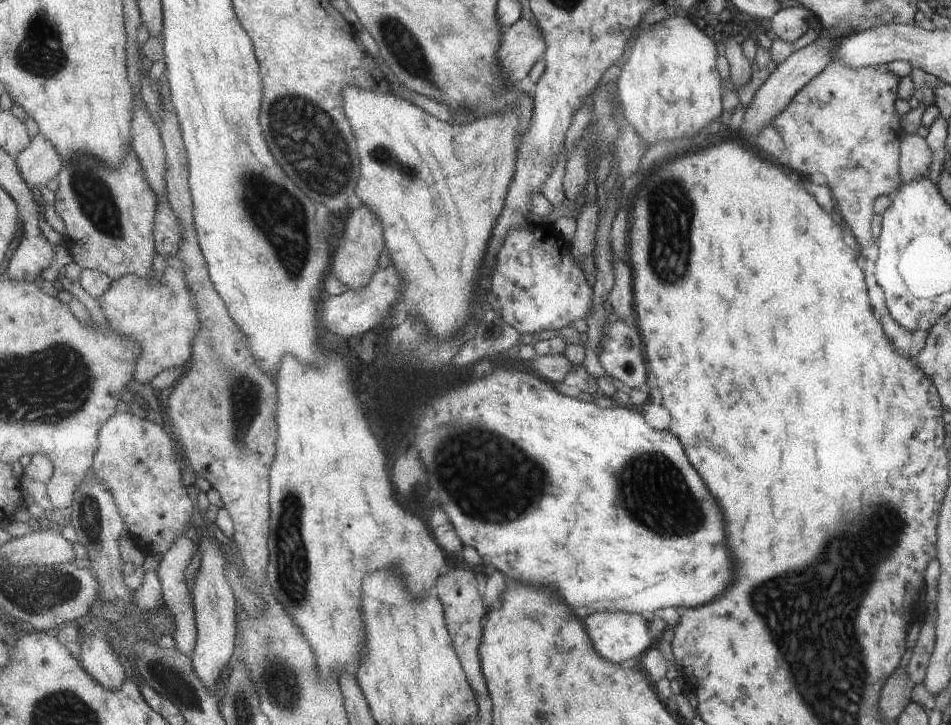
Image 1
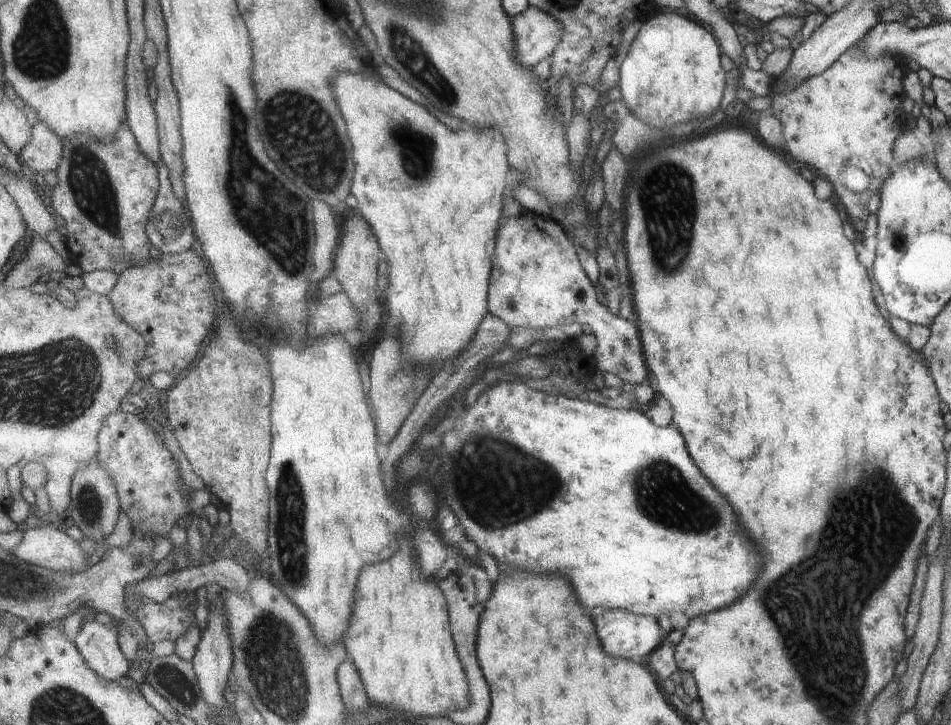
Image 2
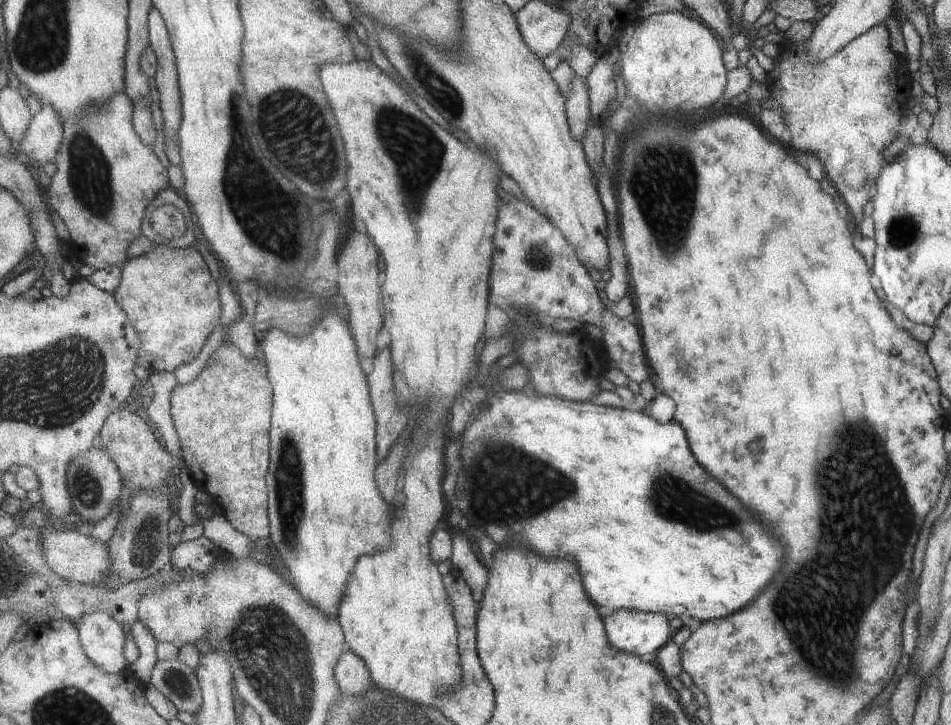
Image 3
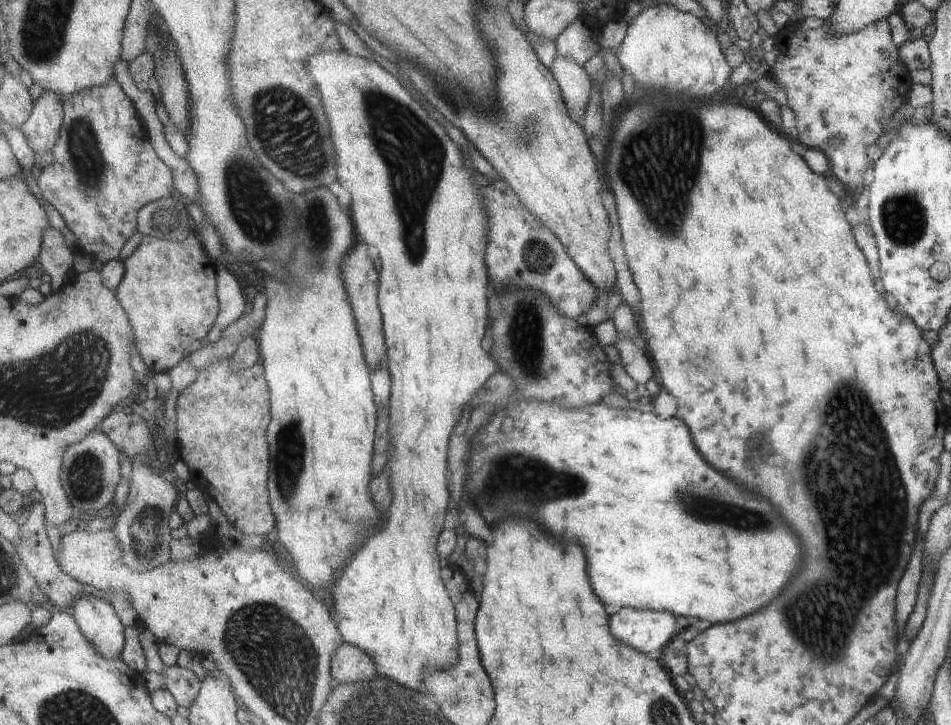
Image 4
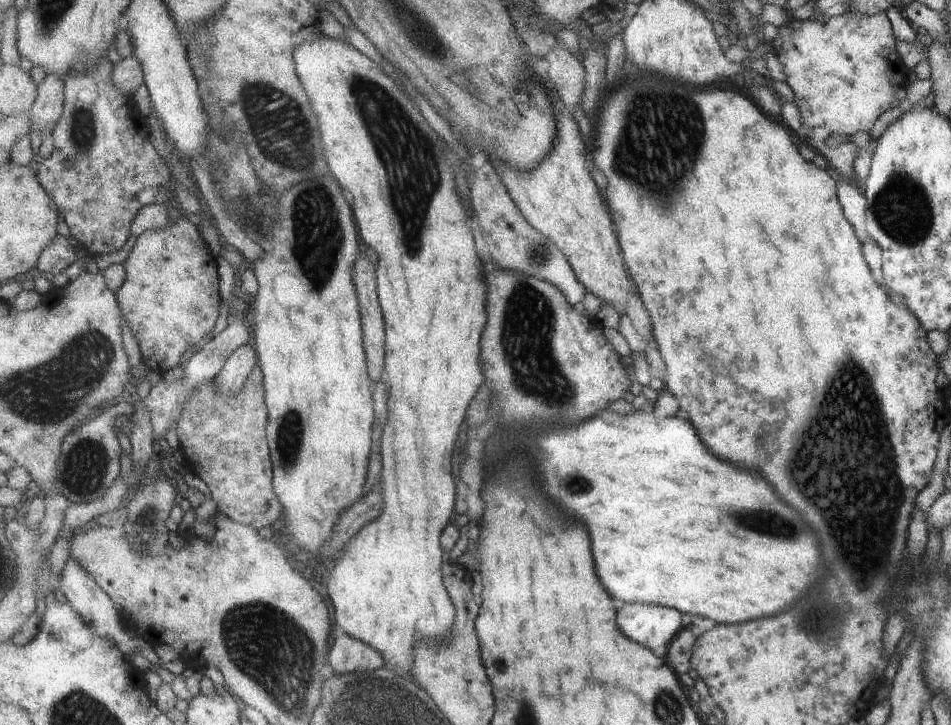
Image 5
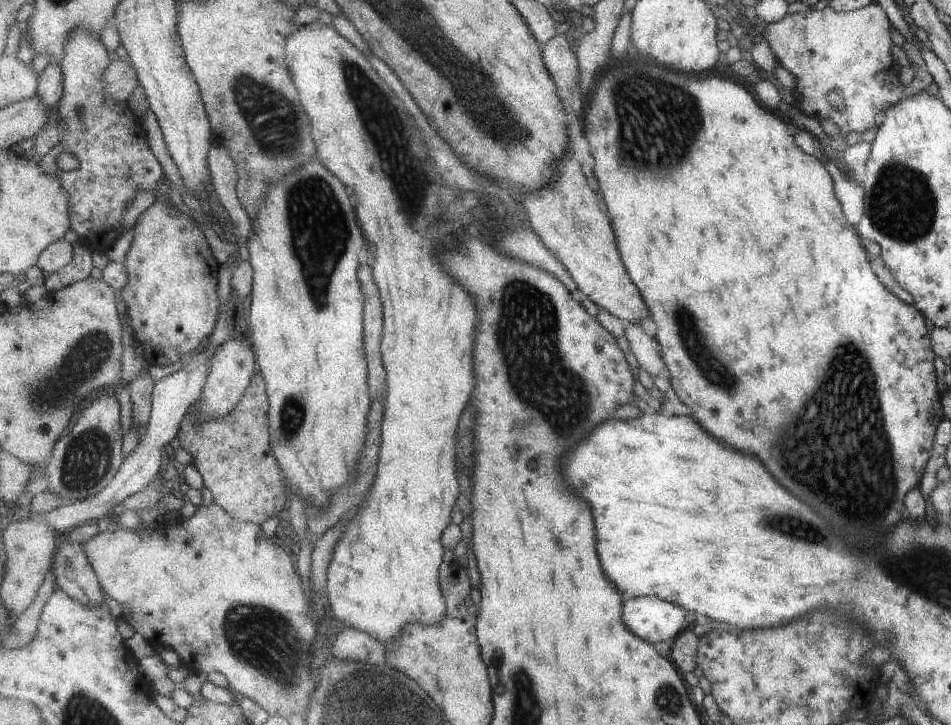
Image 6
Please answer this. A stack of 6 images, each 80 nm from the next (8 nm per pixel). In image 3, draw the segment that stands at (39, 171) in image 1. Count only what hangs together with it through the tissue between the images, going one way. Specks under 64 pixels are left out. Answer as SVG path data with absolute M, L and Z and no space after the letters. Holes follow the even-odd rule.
M43 107L31 121L21 149L33 168L42 168L47 162L56 162L62 145L64 126L51 107Z

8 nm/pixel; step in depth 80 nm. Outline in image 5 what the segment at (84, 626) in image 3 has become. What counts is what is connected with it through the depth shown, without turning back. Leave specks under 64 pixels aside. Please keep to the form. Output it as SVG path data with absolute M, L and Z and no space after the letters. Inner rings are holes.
M71 556L67 557L65 566L61 572L62 578L62 597L84 618L84 621L92 627L92 630L100 635L102 639L112 641L116 647L126 656L135 651L141 651L153 664L159 663L162 667L167 667L172 673L180 675L185 672L185 664L181 660L163 663L153 651L153 646L145 638L138 636L137 639L131 638L121 627L121 618L118 606L114 600L96 583L92 574L87 572L84 567Z

